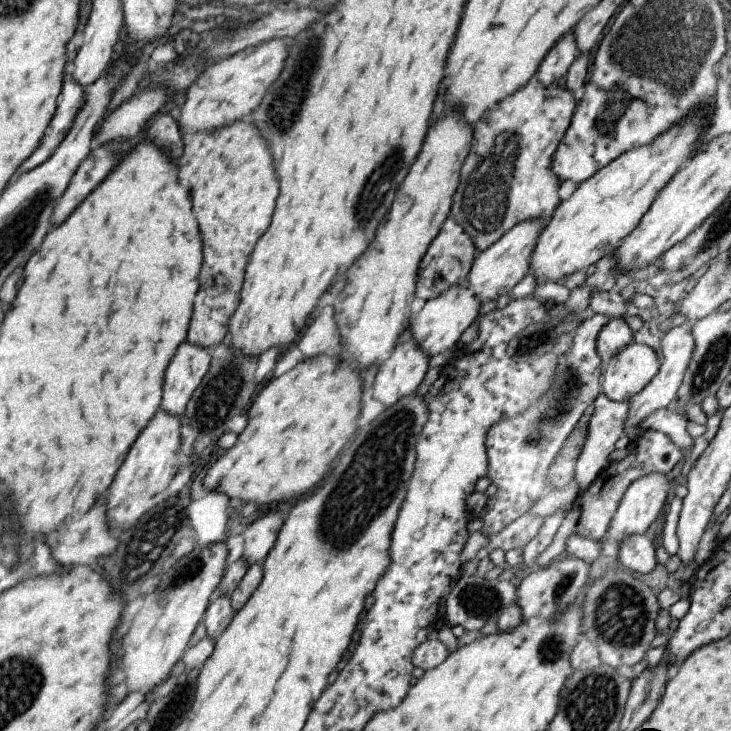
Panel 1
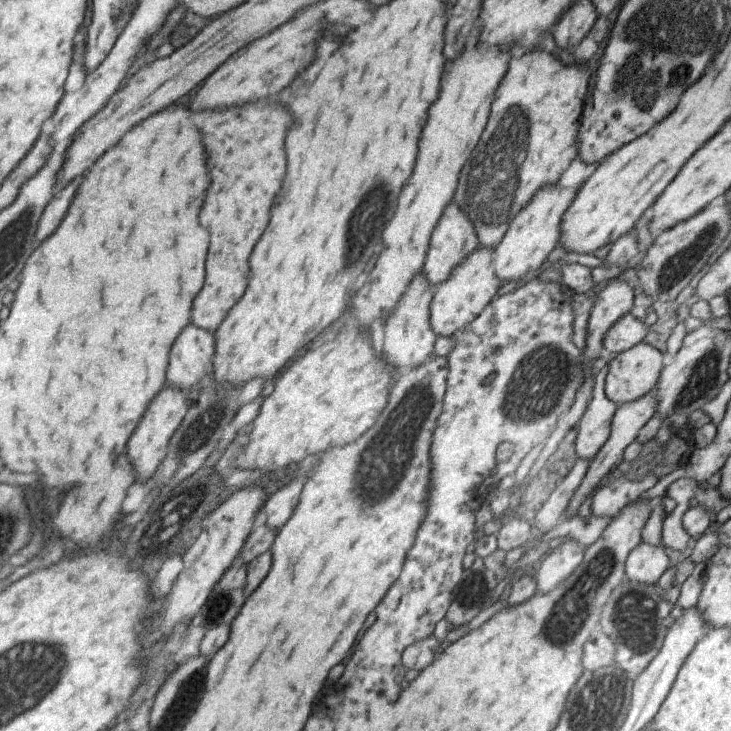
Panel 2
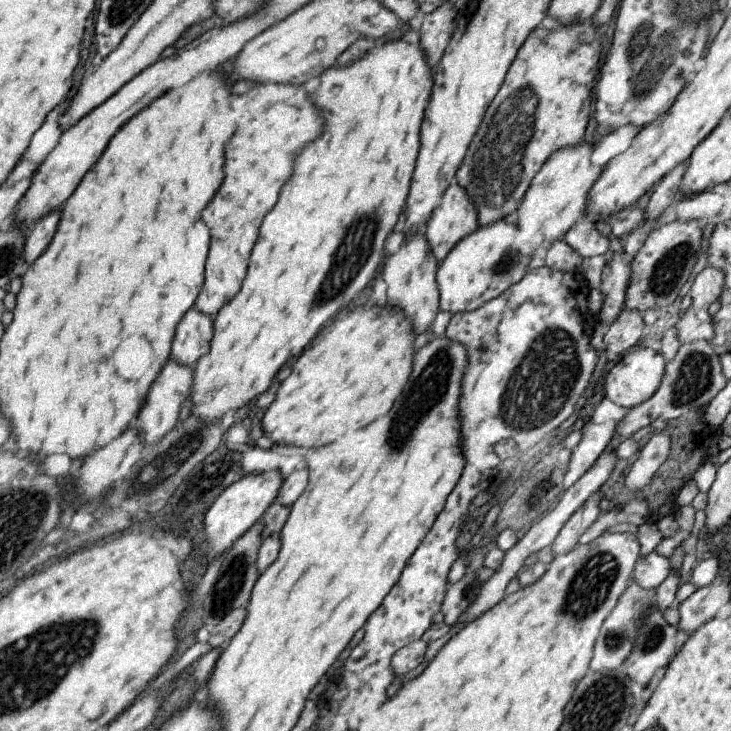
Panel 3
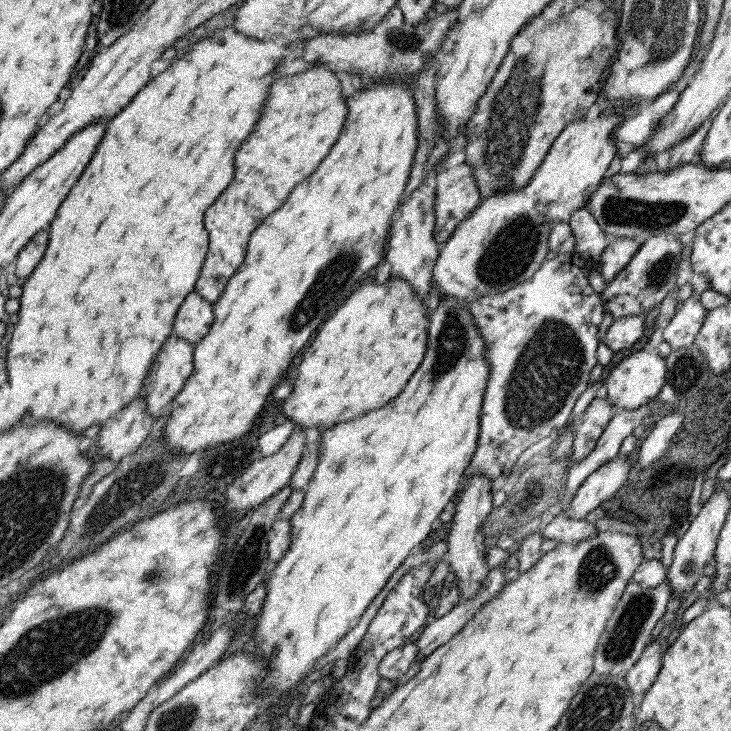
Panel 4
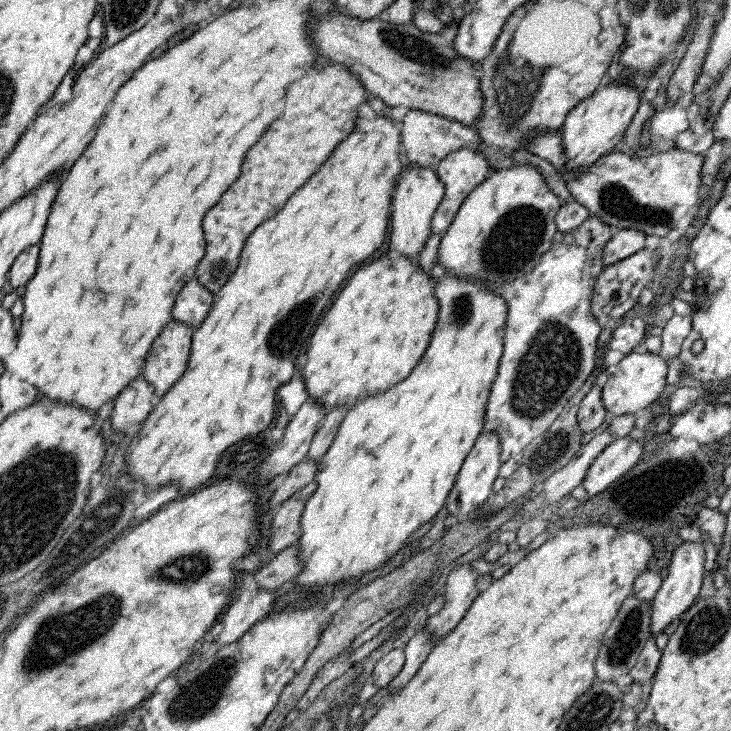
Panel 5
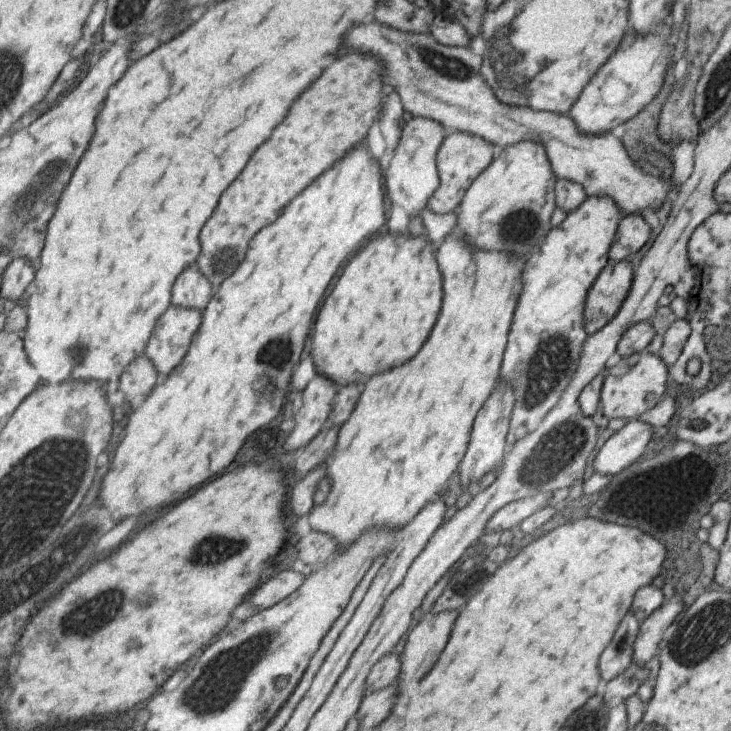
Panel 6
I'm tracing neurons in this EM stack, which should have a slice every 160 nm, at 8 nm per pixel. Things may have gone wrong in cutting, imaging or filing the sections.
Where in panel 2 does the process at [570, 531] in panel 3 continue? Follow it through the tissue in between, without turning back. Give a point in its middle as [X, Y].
[562, 561]

